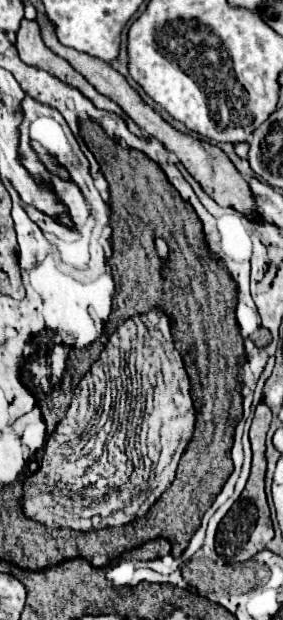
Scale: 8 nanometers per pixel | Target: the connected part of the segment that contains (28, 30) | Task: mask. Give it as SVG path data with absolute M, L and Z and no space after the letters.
M23 20L21 22L21 30L19 30L19 34L17 34L17 52L19 52L19 56L21 56L21 60L25 62L25 64L29 64L29 66L35 66L35 68L41 68L41 70L45 70L45 72L49 72L51 76L55 76L55 78L59 78L61 82L65 82L65 84L69 84L69 86L73 86L73 88L77 88L85 98L89 98L91 102L93 102L93 106L95 108L101 108L101 110L107 110L107 112L113 112L113 114L117 114L117 116L121 116L123 120L125 120L125 124L127 124L127 128L135 134L135 136L141 136L141 138L149 138L145 132L141 132L141 128L137 128L137 124L133 124L133 120L129 120L127 116L125 116L125 112L113 102L113 100L109 100L107 96L103 96L103 94L99 94L75 68L69 68L69 64L65 64L65 60L61 60L55 52L49 52L49 48L45 48L45 44L43 44L43 40L41 40L41 32L39 32L39 26L33 22L33 20Z

